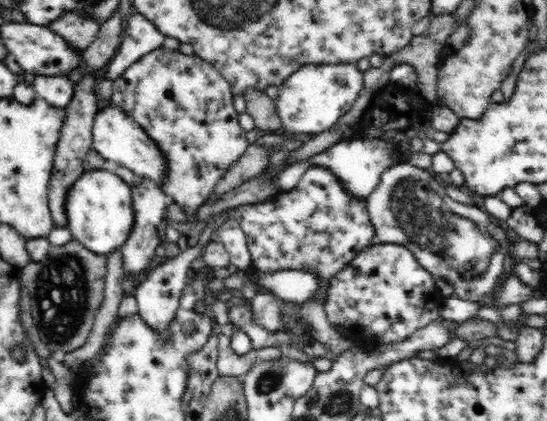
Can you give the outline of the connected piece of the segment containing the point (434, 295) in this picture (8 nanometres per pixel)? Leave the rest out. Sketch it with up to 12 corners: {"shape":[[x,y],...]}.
{"shape":[[404,245],[366,247],[330,277],[343,336],[379,346],[441,319],[434,276]]}

